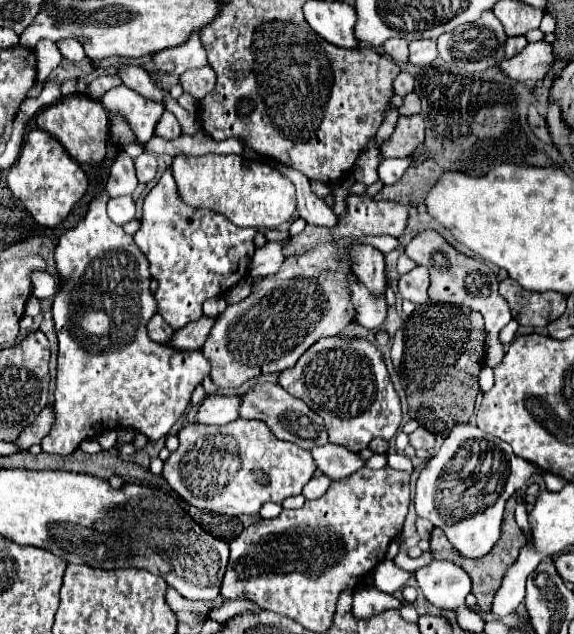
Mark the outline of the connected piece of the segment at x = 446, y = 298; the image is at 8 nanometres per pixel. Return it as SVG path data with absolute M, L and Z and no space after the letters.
M423 231L419 233L407 247L405 255L411 257L417 265L423 265L429 269L431 285L429 285L429 299L435 303L453 303L461 307L469 307L483 315L485 319L485 353L487 353L487 365L497 367L503 359L503 345L499 341L499 331L511 321L511 311L507 301L499 295L497 285L499 279L493 273L493 269L481 261L471 259L459 251L455 251L439 233L435 231Z

